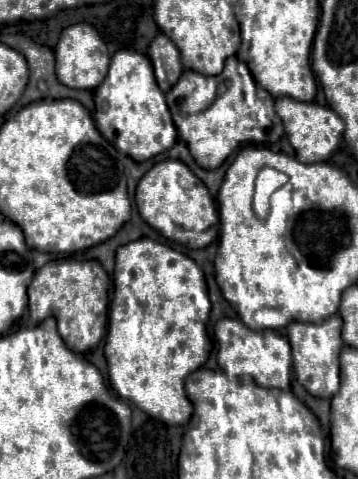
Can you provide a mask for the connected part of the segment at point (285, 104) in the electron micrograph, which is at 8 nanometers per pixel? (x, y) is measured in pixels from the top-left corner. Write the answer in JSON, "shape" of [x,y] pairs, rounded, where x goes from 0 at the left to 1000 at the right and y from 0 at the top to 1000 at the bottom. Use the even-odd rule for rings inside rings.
{"shape":[[[777,205],[771,234],[793,255],[799,284],[827,313],[827,330],[849,342],[916,338],[927,317],[941,313],[955,292],[955,246],[916,221],[888,221],[883,213],[827,213],[816,205]]]}

